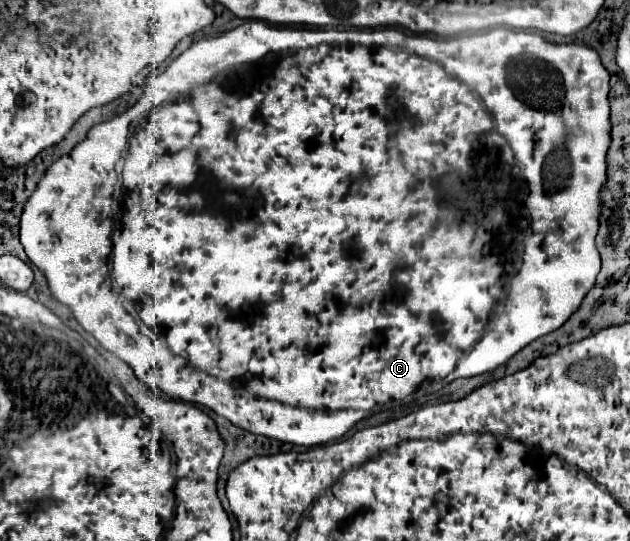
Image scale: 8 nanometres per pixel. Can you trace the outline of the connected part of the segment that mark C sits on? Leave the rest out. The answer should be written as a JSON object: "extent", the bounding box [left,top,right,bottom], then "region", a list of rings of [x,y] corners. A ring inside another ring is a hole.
{"extent":[21,20,611,446],"region":[[[246,20],[246,21],[244,21],[244,23],[243,23],[243,24],[241,24],[241,26],[237,26],[237,28],[235,28],[235,30],[229,30],[229,32],[223,32],[223,34],[221,34],[221,36],[215,36],[215,38],[203,38],[203,40],[199,40],[199,42],[195,42],[195,44],[193,44],[193,46],[191,46],[191,48],[187,48],[187,50],[185,50],[185,52],[183,52],[183,54],[181,54],[181,56],[179,56],[179,58],[177,58],[177,60],[173,60],[173,62],[171,62],[171,66],[169,66],[169,68],[167,68],[167,70],[165,70],[165,72],[161,72],[161,74],[157,74],[157,76],[151,76],[151,78],[149,78],[149,80],[147,80],[147,86],[145,86],[145,94],[143,94],[143,98],[141,98],[141,100],[139,100],[139,102],[137,102],[137,104],[135,104],[135,106],[133,106],[133,108],[129,108],[129,110],[127,110],[127,112],[123,112],[123,114],[117,114],[117,116],[113,116],[113,118],[111,118],[111,120],[107,120],[107,122],[101,122],[101,124],[97,124],[97,126],[93,126],[93,128],[92,128],[92,129],[91,129],[91,130],[90,130],[90,131],[89,131],[89,132],[88,132],[88,134],[87,134],[87,136],[86,136],[86,138],[85,138],[85,140],[81,140],[81,142],[79,142],[79,144],[77,144],[77,146],[75,146],[75,148],[73,148],[73,150],[71,150],[71,152],[69,152],[69,154],[65,154],[65,156],[61,156],[61,158],[59,158],[59,160],[55,160],[55,162],[53,162],[53,164],[51,164],[51,166],[49,166],[49,168],[47,168],[47,172],[45,172],[45,174],[43,174],[43,178],[41,178],[41,180],[39,180],[39,186],[37,186],[37,188],[35,188],[35,192],[33,192],[33,194],[31,194],[31,198],[29,198],[29,200],[27,200],[27,202],[25,202],[25,210],[23,210],[23,216],[21,216],[21,244],[23,244],[23,248],[25,248],[25,252],[27,252],[27,256],[29,256],[29,260],[31,260],[31,262],[33,262],[33,264],[35,264],[35,266],[37,266],[37,268],[39,268],[39,270],[41,270],[41,272],[43,272],[43,274],[45,274],[45,278],[47,278],[47,282],[49,282],[49,290],[51,290],[51,294],[53,294],[53,296],[55,296],[55,298],[57,298],[57,302],[59,302],[59,304],[61,304],[61,306],[63,306],[63,308],[65,308],[65,310],[63,310],[63,314],[65,314],[65,312],[67,312],[67,324],[65,324],[65,328],[67,328],[67,334],[69,334],[69,336],[79,336],[79,338],[80,338],[80,337],[81,337],[81,340],[82,340],[82,339],[84,339],[84,338],[83,338],[83,337],[82,337],[82,336],[81,336],[81,335],[80,335],[80,334],[81,334],[81,333],[80,333],[80,332],[77,332],[77,330],[73,330],[73,328],[77,328],[77,324],[79,324],[79,328],[83,328],[83,330],[85,330],[85,331],[87,331],[87,332],[89,332],[89,338],[85,338],[85,340],[83,340],[83,342],[85,342],[85,344],[89,344],[89,346],[91,346],[91,348],[95,348],[95,346],[93,346],[93,344],[95,344],[95,342],[97,342],[97,344],[100,344],[100,345],[101,345],[101,346],[102,346],[102,348],[99,348],[99,349],[98,349],[98,348],[97,348],[97,349],[96,349],[96,348],[95,348],[95,350],[97,350],[97,354],[99,354],[99,358],[97,358],[97,360],[99,360],[99,362],[101,362],[101,366],[103,366],[103,364],[106,364],[106,362],[105,362],[105,361],[106,361],[106,359],[107,359],[107,362],[108,362],[108,363],[107,363],[107,364],[113,364],[113,363],[116,363],[116,362],[117,362],[117,361],[116,361],[116,360],[122,360],[122,374],[118,374],[118,372],[120,372],[120,371],[116,371],[116,374],[115,374],[115,377],[116,377],[116,378],[117,378],[117,380],[118,380],[118,382],[119,382],[119,385],[120,385],[120,386],[121,386],[121,388],[122,388],[122,389],[123,389],[123,390],[124,390],[124,391],[125,391],[125,392],[127,392],[127,390],[125,390],[125,388],[127,388],[127,386],[137,386],[137,384],[139,384],[139,386],[141,386],[141,384],[145,384],[145,386],[147,386],[147,388],[149,388],[149,390],[153,390],[153,383],[155,383],[155,386],[157,386],[157,388],[161,388],[161,390],[163,390],[163,392],[165,392],[165,394],[169,394],[169,396],[171,396],[171,398],[179,398],[179,400],[185,400],[185,402],[191,402],[191,404],[201,404],[201,406],[207,406],[207,408],[211,408],[211,410],[213,410],[213,412],[217,412],[217,414],[219,414],[219,416],[225,416],[225,418],[227,418],[227,420],[231,420],[231,422],[235,422],[235,426],[239,426],[239,428],[243,428],[243,430],[251,430],[251,432],[253,432],[253,434],[263,434],[263,436],[267,436],[267,438],[273,438],[273,440],[281,440],[281,442],[289,442],[289,444],[299,444],[299,446],[315,446],[315,444],[325,444],[325,442],[329,442],[329,440],[335,440],[335,438],[341,438],[341,436],[343,436],[343,434],[345,434],[345,432],[347,432],[347,430],[349,430],[349,428],[351,428],[351,426],[355,426],[355,425],[356,425],[356,424],[357,424],[357,423],[358,423],[358,422],[359,422],[359,421],[361,421],[361,420],[362,420],[362,419],[364,419],[364,418],[367,418],[367,417],[369,417],[369,416],[370,416],[370,415],[371,415],[371,414],[372,414],[372,413],[374,413],[374,412],[375,412],[375,411],[376,411],[376,410],[377,410],[377,408],[378,408],[378,407],[379,407],[379,406],[380,406],[380,409],[381,409],[381,410],[383,410],[383,406],[384,406],[384,405],[385,405],[385,404],[387,404],[387,403],[389,403],[389,402],[393,402],[393,401],[398,401],[398,402],[399,402],[399,401],[403,401],[403,398],[405,398],[405,396],[409,396],[409,394],[411,394],[411,392],[413,392],[413,390],[415,390],[415,388],[417,388],[417,386],[419,386],[419,384],[421,384],[421,382],[423,382],[423,380],[427,380],[427,378],[445,378],[445,376],[447,376],[447,374],[449,374],[449,372],[451,372],[451,370],[453,370],[453,368],[455,368],[455,370],[453,370],[453,372],[451,372],[451,374],[449,374],[449,376],[447,376],[447,378],[445,378],[445,384],[447,384],[447,382],[451,382],[451,380],[455,380],[455,378],[471,378],[471,376],[477,376],[477,374],[485,374],[485,372],[491,372],[491,370],[495,370],[495,368],[499,368],[499,366],[503,366],[503,364],[507,364],[507,362],[509,362],[509,360],[511,360],[511,358],[513,358],[513,356],[515,356],[515,354],[517,354],[517,352],[519,352],[519,350],[523,350],[523,348],[525,348],[525,346],[527,346],[527,344],[531,344],[531,342],[533,342],[533,340],[537,340],[537,338],[539,338],[539,336],[545,336],[545,334],[549,334],[549,332],[553,332],[553,330],[557,330],[557,328],[559,328],[559,326],[563,326],[563,324],[565,324],[565,322],[567,322],[567,320],[569,320],[569,318],[571,318],[571,314],[573,314],[573,312],[575,312],[575,310],[577,310],[577,308],[579,308],[579,306],[581,306],[581,302],[583,302],[583,298],[585,298],[585,296],[587,296],[587,292],[589,292],[589,290],[591,290],[591,286],[593,286],[593,282],[595,282],[595,278],[597,278],[597,274],[599,274],[599,268],[601,268],[601,258],[599,258],[599,252],[597,252],[597,244],[595,244],[595,238],[597,238],[597,232],[599,232],[599,216],[601,216],[601,190],[603,190],[603,188],[605,188],[605,184],[607,184],[607,150],[609,150],[609,146],[611,146],[611,120],[609,120],[609,100],[607,100],[607,94],[609,94],[609,72],[607,72],[607,70],[605,70],[605,68],[603,68],[603,64],[601,64],[601,60],[599,60],[599,54],[597,54],[597,52],[595,52],[595,50],[593,50],[593,48],[585,48],[585,46],[579,46],[579,44],[555,44],[555,42],[549,42],[549,40],[545,40],[545,38],[543,38],[543,36],[539,36],[539,34],[535,34],[535,32],[523,32],[523,30],[509,30],[509,28],[493,28],[493,30],[487,30],[487,32],[483,32],[483,34],[469,34],[469,36],[453,36],[453,38],[431,38],[431,36],[419,36],[419,34],[417,34],[417,36],[413,36],[413,34],[405,34],[405,31],[403,31],[403,30],[401,30],[401,28],[398,28],[398,27],[383,27],[383,28],[377,28],[377,29],[357,29],[357,28],[353,28],[353,29],[350,29],[350,30],[341,30],[341,31],[339,31],[339,30],[337,30],[337,29],[329,29],[329,30],[308,30],[308,28],[307,28],[307,27],[296,27],[296,26],[283,26],[283,25],[274,25],[274,24],[267,24],[267,22],[263,22],[263,21],[262,21],[262,20]],[[321,44],[333,44],[333,45],[343,45],[343,44],[355,44],[355,45],[362,45],[362,46],[347,46],[347,50],[335,50],[335,46],[327,46],[327,48],[319,48],[319,46],[321,46]],[[269,92],[273,92],[273,94],[275,94],[275,98],[277,98],[277,102],[279,102],[279,104],[273,104],[273,102],[271,102],[271,106],[269,106],[269,104],[267,104],[267,102],[265,102],[265,96],[267,96],[267,94],[269,94]],[[151,110],[153,110],[153,118],[151,118],[151,116],[149,116],[149,122],[147,122],[147,124],[145,124],[145,126],[143,126],[143,128],[141,128],[141,130],[139,130],[139,132],[137,132],[137,134],[135,134],[135,136],[133,136],[133,138],[131,138],[131,144],[129,144],[129,146],[131,146],[131,190],[127,190],[127,194],[123,194],[123,197],[121,197],[121,198],[120,198],[120,199],[118,199],[118,198],[113,198],[113,188],[115,188],[115,187],[121,187],[121,184],[119,184],[119,182],[123,182],[123,168],[125,168],[125,166],[115,166],[115,164],[117,164],[117,160],[120,160],[120,158],[121,158],[121,156],[122,156],[122,152],[123,152],[123,148],[125,148],[125,147],[126,147],[126,144],[127,144],[127,143],[128,143],[128,138],[129,138],[129,134],[130,134],[130,133],[131,133],[131,134],[132,134],[132,132],[133,132],[133,130],[134,130],[134,129],[135,129],[135,127],[137,127],[137,126],[138,126],[138,124],[139,124],[139,122],[140,122],[140,121],[141,121],[141,120],[142,120],[142,119],[144,119],[144,118],[145,118],[145,117],[146,117],[146,116],[147,116],[147,115],[148,115],[148,114],[149,114],[149,112],[151,112]],[[495,158],[499,158],[499,166],[495,166],[495,168],[491,168],[491,186],[483,186],[483,190],[467,190],[467,188],[465,188],[465,186],[463,186],[463,184],[469,184],[469,186],[473,186],[473,182],[471,182],[471,174],[475,174],[475,166],[477,166],[477,168],[483,168],[483,170],[485,170],[485,166],[487,166],[487,162],[489,162],[489,164],[495,164]],[[514,168],[515,168],[515,169],[516,169],[516,170],[517,170],[517,171],[516,171],[516,173],[515,173],[515,174],[519,174],[519,175],[520,175],[520,176],[519,176],[519,177],[520,177],[520,178],[521,178],[521,179],[523,179],[523,180],[524,180],[524,181],[526,181],[526,183],[527,183],[527,186],[529,186],[529,196],[527,196],[527,199],[526,199],[526,202],[523,202],[523,200],[515,200],[515,198],[517,198],[517,196],[519,196],[519,194],[517,194],[517,192],[521,192],[521,180],[519,180],[519,178],[514,178]],[[455,172],[459,172],[459,174],[465,174],[465,178],[469,178],[469,180],[467,180],[467,182],[463,182],[463,184],[459,184],[459,186],[455,186],[455,196],[453,196],[453,198],[445,198],[445,194],[447,194],[447,196],[449,196],[449,188],[451,188],[451,186],[439,186],[439,188],[441,188],[441,190],[439,190],[439,188],[437,188],[437,186],[435,186],[435,190],[433,190],[433,184],[434,184],[434,185],[437,185],[437,183],[438,183],[438,182],[439,182],[439,180],[441,180],[441,178],[445,178],[445,176],[447,176],[447,174],[455,174]],[[207,183],[223,183],[223,190],[231,190],[231,191],[225,191],[225,192],[223,192],[223,193],[222,193],[222,196],[221,196],[221,198],[219,198],[219,194],[215,194],[215,202],[210,202],[210,201],[209,201],[209,200],[210,200],[210,199],[211,199],[211,198],[210,198],[210,197],[211,197],[211,192],[212,192],[212,190],[211,190],[211,189],[214,189],[214,187],[213,187],[213,188],[212,188],[212,186],[210,186],[210,188],[209,188],[209,187],[208,187],[208,188],[207,188]],[[511,202],[513,202],[513,220],[511,220],[511,222],[513,222],[513,234],[511,234],[511,230],[503,230],[503,224],[505,224],[505,226],[507,226],[507,210],[511,210],[511,206],[509,206],[509,204],[511,204]],[[527,210],[529,210],[529,214],[531,214],[531,232],[529,232],[529,234],[527,234],[527,236],[525,236],[525,240],[523,240],[523,266],[521,266],[521,270],[519,270],[519,274],[517,274],[517,276],[515,276],[515,278],[513,278],[513,280],[511,280],[511,288],[509,288],[509,294],[507,294],[507,300],[505,300],[505,306],[503,306],[503,314],[501,314],[501,315],[499,315],[499,316],[498,316],[498,317],[496,317],[496,318],[494,318],[494,319],[493,319],[493,320],[492,320],[492,321],[491,321],[491,325],[490,325],[490,326],[489,326],[489,327],[488,327],[488,330],[487,330],[487,334],[483,334],[483,332],[485,332],[485,326],[487,326],[487,318],[489,318],[489,316],[491,316],[491,314],[493,314],[493,310],[495,310],[495,306],[497,306],[497,300],[501,300],[501,298],[503,298],[503,294],[505,294],[505,282],[509,282],[509,276],[511,276],[511,268],[515,268],[515,264],[517,264],[517,260],[519,260],[519,256],[517,256],[517,254],[519,254],[519,250],[521,250],[521,248],[519,248],[519,246],[517,246],[517,244],[521,244],[521,241],[522,241],[522,239],[523,239],[523,235],[524,235],[524,234],[525,234],[525,232],[527,232],[527,228],[529,228],[529,218],[527,218]],[[241,376],[249,376],[249,380],[253,380],[253,386],[257,386],[257,380],[259,380],[259,390],[257,390],[257,392],[259,392],[259,394],[261,394],[261,396],[269,396],[269,398],[273,398],[273,400],[275,400],[275,402],[271,402],[271,400],[267,400],[267,398],[259,398],[259,396],[251,396],[251,394],[241,394],[241,392],[237,392],[237,390],[235,390],[235,388],[233,388],[233,386],[231,386],[231,384],[229,384],[229,382],[233,382],[233,380],[237,380],[237,378],[241,378]]]}

